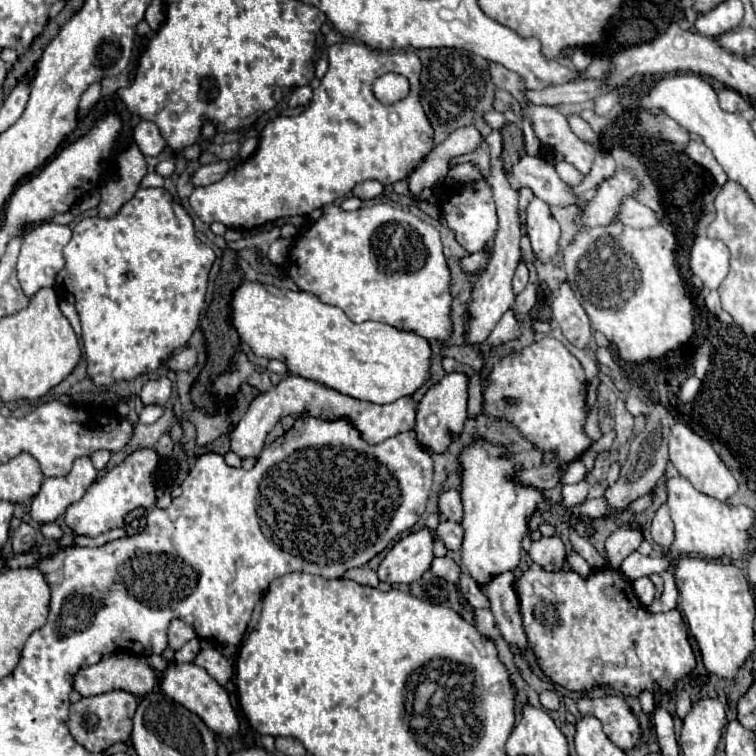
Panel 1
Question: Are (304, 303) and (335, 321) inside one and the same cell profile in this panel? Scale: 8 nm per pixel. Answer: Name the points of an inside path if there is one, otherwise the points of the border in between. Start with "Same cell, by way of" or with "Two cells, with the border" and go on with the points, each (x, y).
Same cell, by way of (335, 317)

